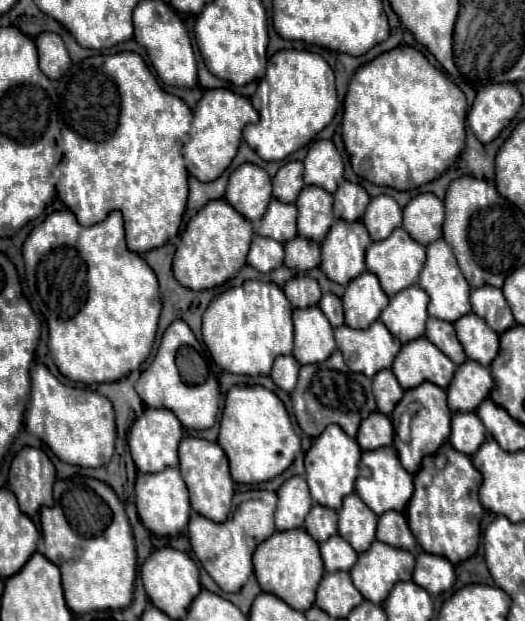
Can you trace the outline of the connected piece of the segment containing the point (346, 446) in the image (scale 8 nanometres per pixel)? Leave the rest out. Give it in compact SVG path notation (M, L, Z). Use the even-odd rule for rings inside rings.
M337 424L325 428L325 432L313 440L313 446L305 454L305 472L307 472L305 480L309 484L311 498L325 508L339 510L341 500L355 490L355 480L359 476L359 460L361 460L361 448L357 440L345 436L345 432L337 428Z

